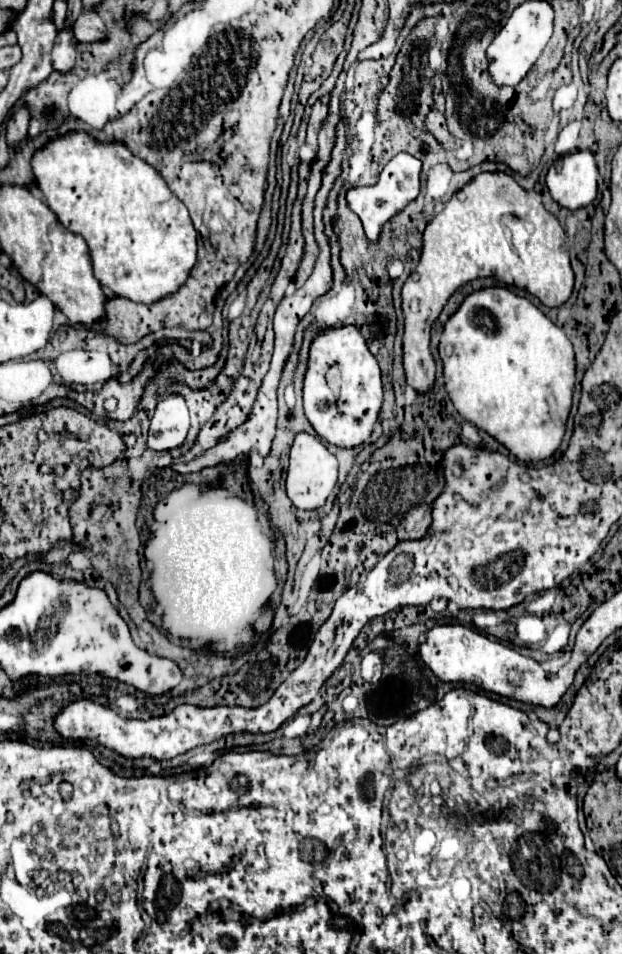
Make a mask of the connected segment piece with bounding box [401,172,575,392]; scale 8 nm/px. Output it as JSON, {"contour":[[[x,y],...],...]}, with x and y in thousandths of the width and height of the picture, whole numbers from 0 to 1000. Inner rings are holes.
{"contour":[[[770,180],[719,212],[709,224],[699,224],[680,241],[680,262],[667,285],[651,294],[645,323],[651,331],[648,384],[654,400],[670,411],[686,411],[699,400],[699,379],[690,369],[690,350],[696,335],[709,329],[722,310],[748,296],[770,289],[796,289],[831,302],[850,304],[876,321],[902,321],[921,304],[921,283],[908,256],[908,241],[895,229],[873,218],[860,201],[838,197],[815,180]],[[825,224],[857,235],[876,235],[876,249],[863,252],[863,277],[841,277],[841,266],[825,262],[805,229]]]}

